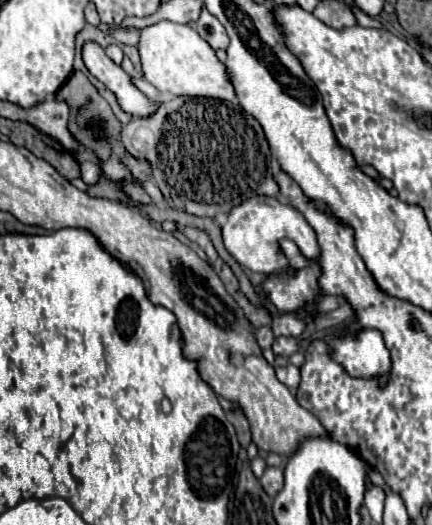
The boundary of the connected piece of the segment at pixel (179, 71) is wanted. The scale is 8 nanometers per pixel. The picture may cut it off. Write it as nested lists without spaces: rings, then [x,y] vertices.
[[[159,21],[147,25],[139,31],[139,59],[143,67],[143,77],[155,85],[161,93],[173,97],[213,97],[231,101],[235,91],[225,75],[225,65],[215,57],[211,45],[195,33],[189,25],[179,25],[173,21]]]

